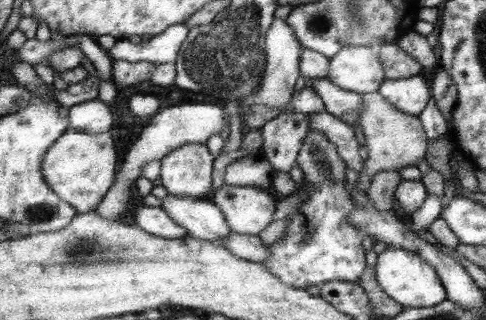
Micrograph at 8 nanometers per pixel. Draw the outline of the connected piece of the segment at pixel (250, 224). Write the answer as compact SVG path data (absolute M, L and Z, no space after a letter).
M222 185L208 201L220 209L230 232L244 236L257 236L270 225L276 209L274 199L266 191L252 187Z

